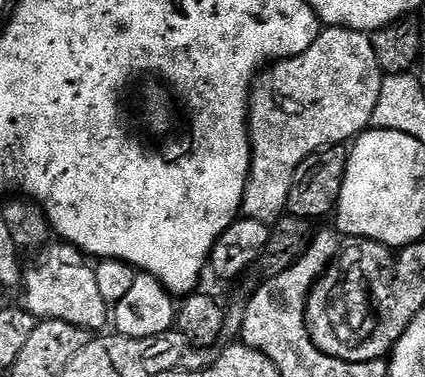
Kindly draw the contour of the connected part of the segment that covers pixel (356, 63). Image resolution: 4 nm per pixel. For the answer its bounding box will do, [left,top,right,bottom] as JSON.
[241,26,383,224]

